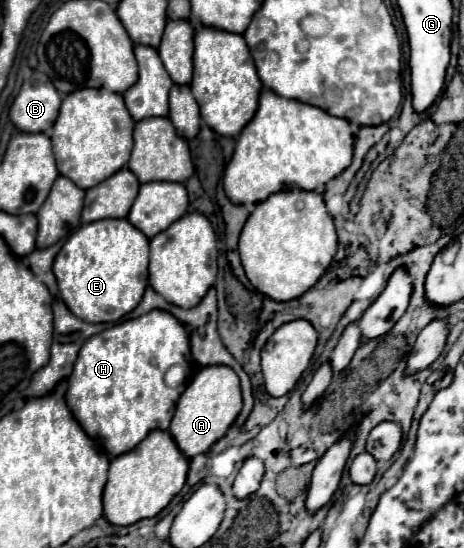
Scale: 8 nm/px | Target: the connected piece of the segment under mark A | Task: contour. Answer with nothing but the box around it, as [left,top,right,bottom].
[168,367,242,459]

